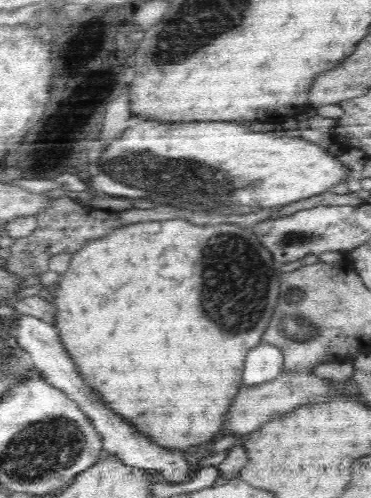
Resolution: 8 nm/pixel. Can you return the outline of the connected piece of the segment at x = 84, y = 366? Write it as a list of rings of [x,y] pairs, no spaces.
[[[166,220],[148,224],[130,224],[108,236],[88,240],[82,248],[73,253],[68,270],[61,274],[55,293],[57,332],[64,349],[77,366],[78,375],[84,379],[86,387],[96,390],[101,400],[120,402],[110,404],[114,414],[128,420],[136,430],[158,446],[168,451],[186,451],[191,446],[211,444],[214,436],[222,432],[229,406],[243,384],[244,356],[263,343],[263,335],[271,322],[275,306],[280,298],[280,274],[276,272],[276,262],[270,252],[256,240],[252,232],[244,228],[222,224],[222,226],[196,226],[186,220]]]

